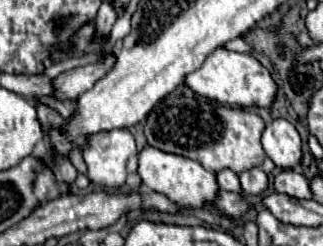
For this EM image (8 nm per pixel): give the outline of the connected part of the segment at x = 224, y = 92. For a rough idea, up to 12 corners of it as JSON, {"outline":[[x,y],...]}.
{"outline":[[215,49],[185,77],[231,107],[271,107],[277,83],[249,53]]}

